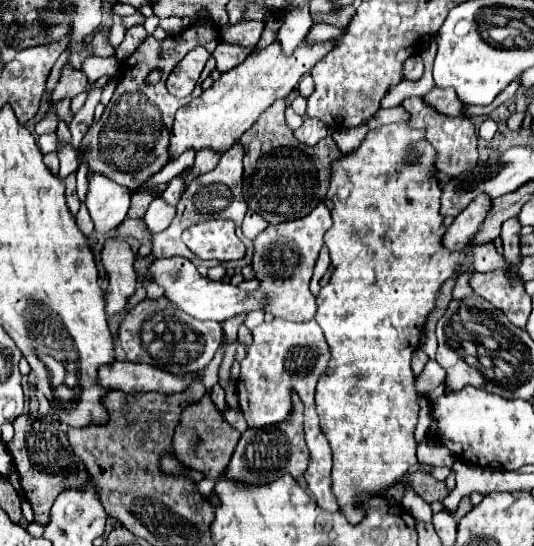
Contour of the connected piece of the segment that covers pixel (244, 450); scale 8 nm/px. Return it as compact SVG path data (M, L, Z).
M297 395L293 397L293 417L287 423L281 423L277 427L265 427L265 429L247 429L237 447L235 453L223 471L225 479L241 481L247 485L267 485L269 481L275 481L277 477L291 475L293 479L303 477L307 463L309 463L309 451L303 439L303 407Z

